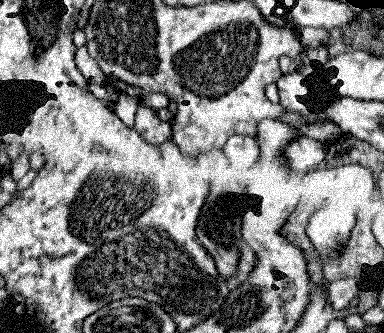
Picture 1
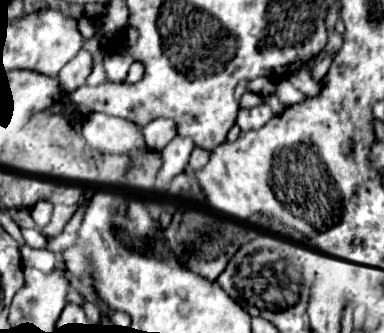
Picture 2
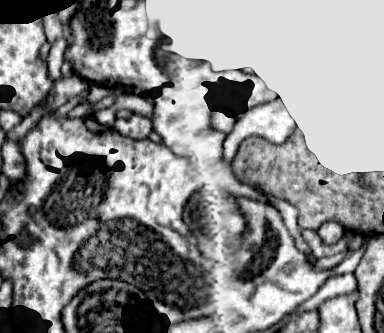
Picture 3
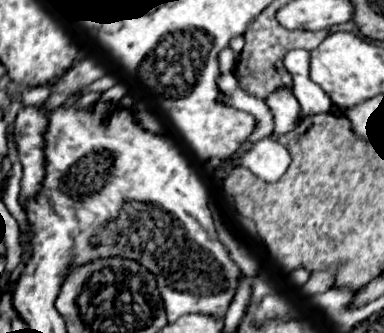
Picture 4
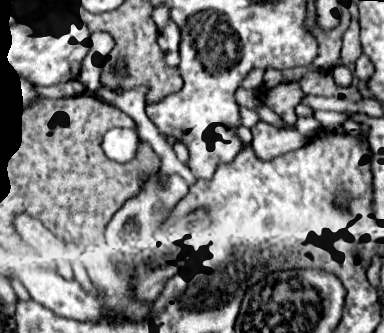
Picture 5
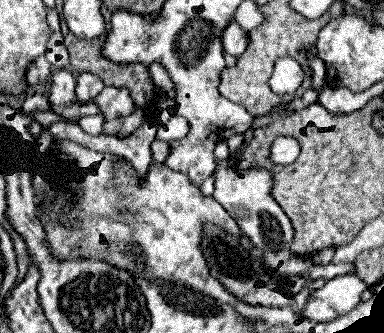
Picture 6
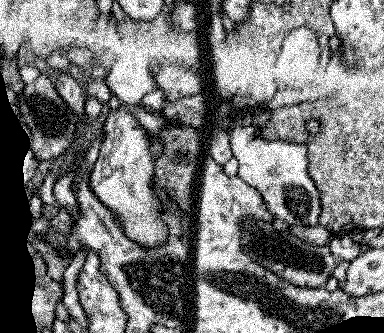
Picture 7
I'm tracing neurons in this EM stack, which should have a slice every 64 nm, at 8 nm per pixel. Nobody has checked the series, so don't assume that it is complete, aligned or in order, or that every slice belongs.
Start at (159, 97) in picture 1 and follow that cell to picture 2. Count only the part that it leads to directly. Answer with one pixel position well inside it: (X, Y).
(263, 86)

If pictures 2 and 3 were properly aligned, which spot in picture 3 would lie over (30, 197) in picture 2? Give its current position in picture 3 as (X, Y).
(343, 221)

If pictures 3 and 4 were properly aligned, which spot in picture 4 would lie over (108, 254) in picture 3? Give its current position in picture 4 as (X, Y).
(123, 235)

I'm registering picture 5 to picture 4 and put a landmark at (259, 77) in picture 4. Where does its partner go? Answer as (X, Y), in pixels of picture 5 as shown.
(138, 57)

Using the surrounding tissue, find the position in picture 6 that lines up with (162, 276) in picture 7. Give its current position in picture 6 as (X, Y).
(95, 297)

